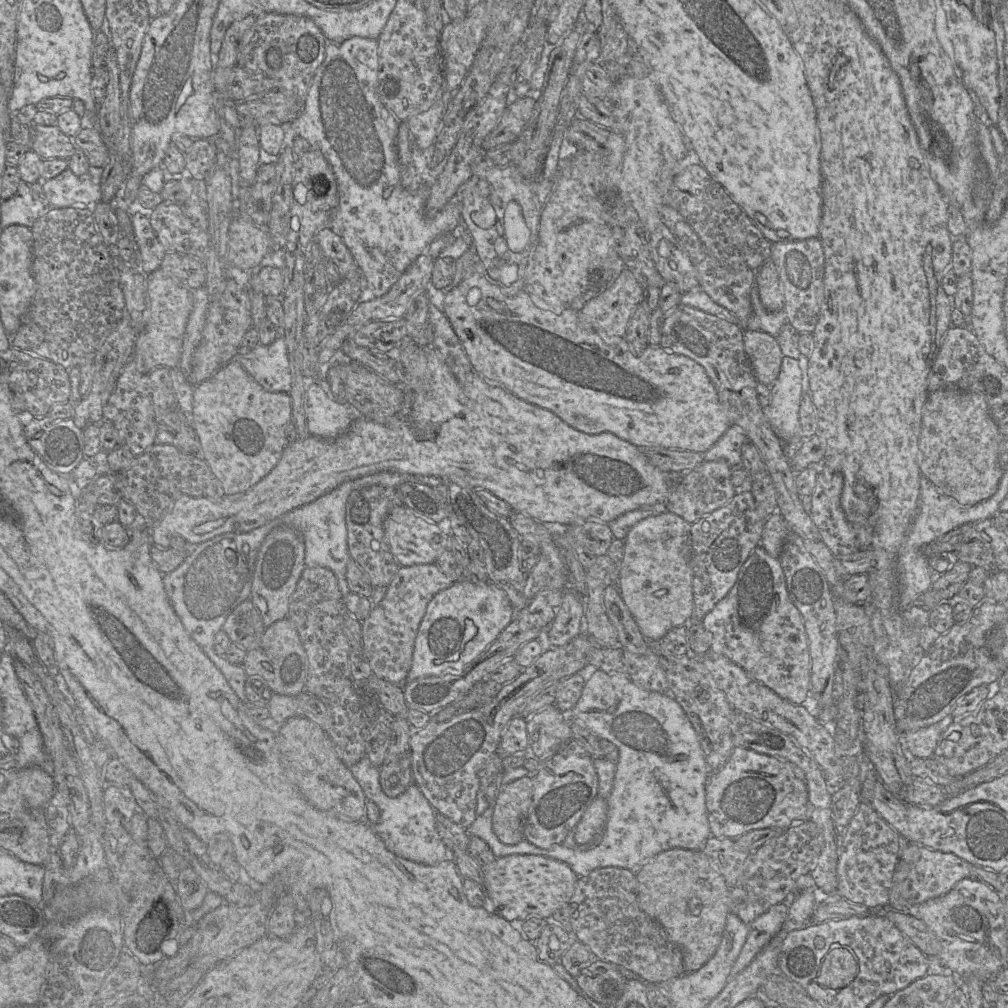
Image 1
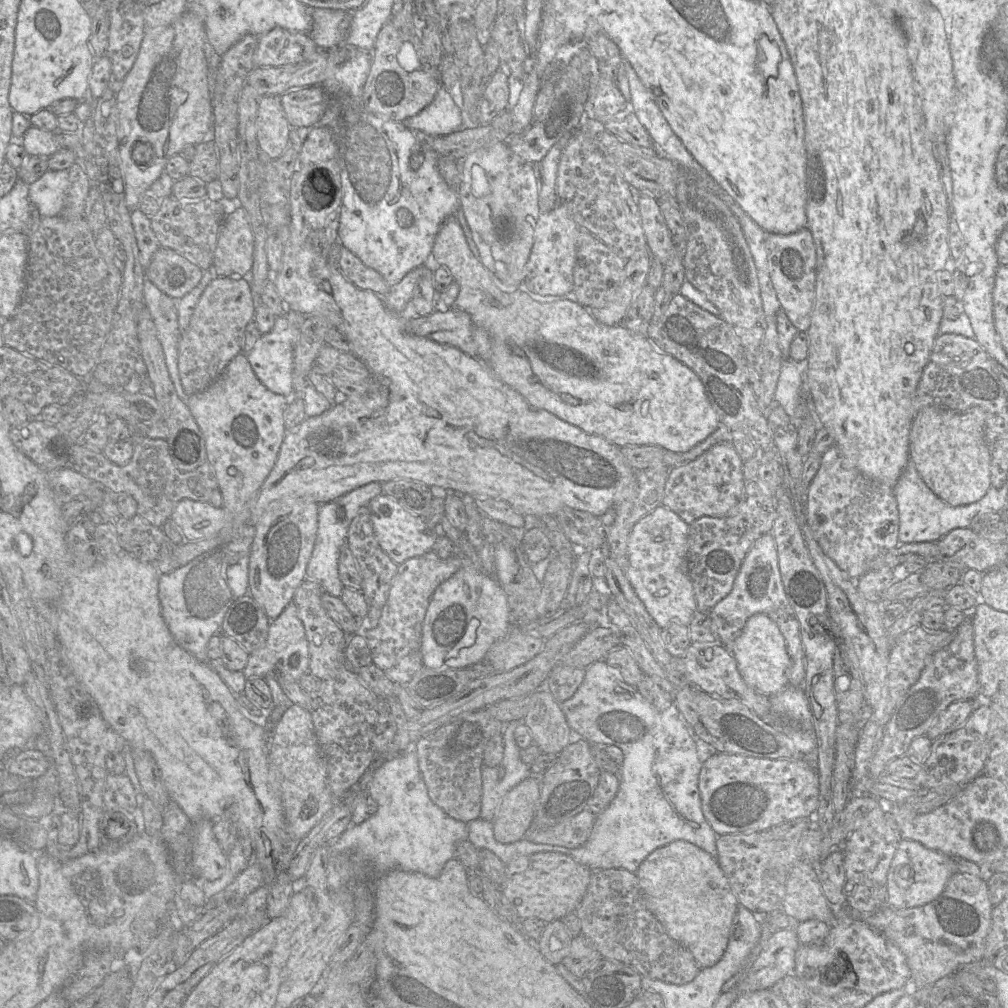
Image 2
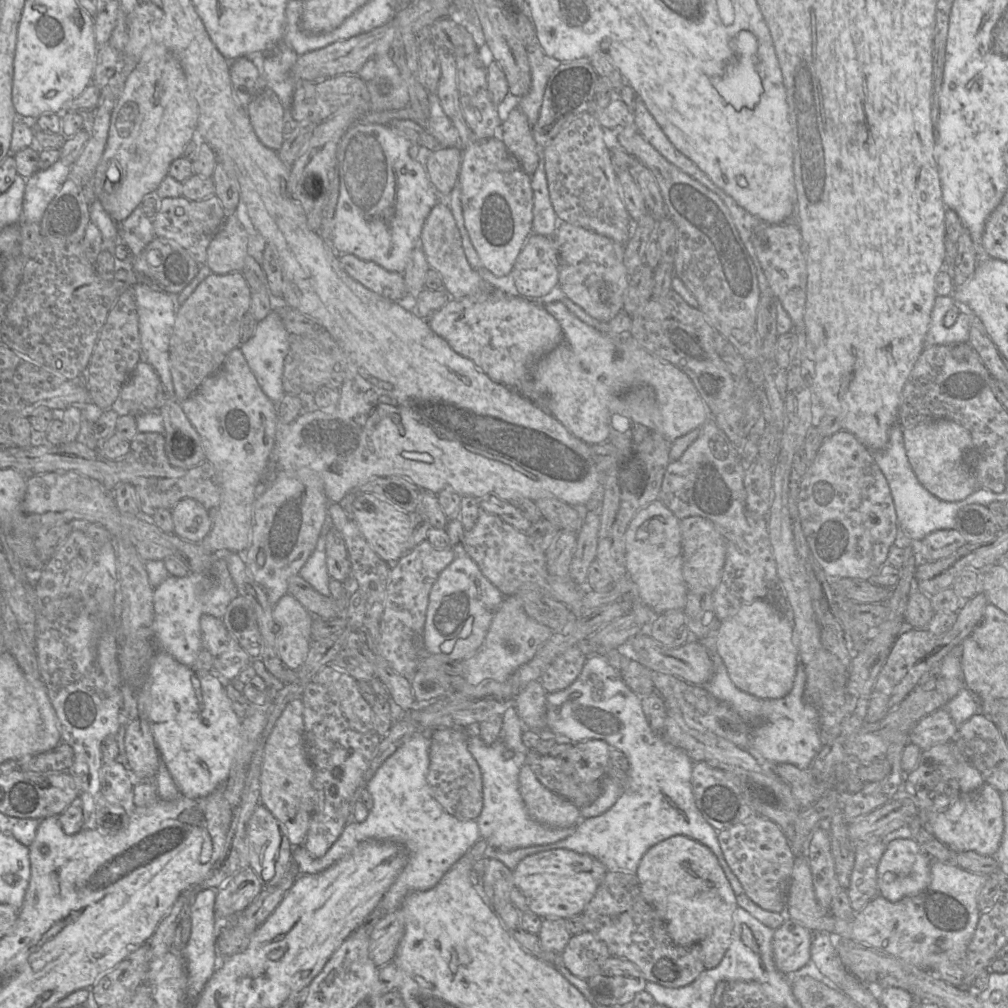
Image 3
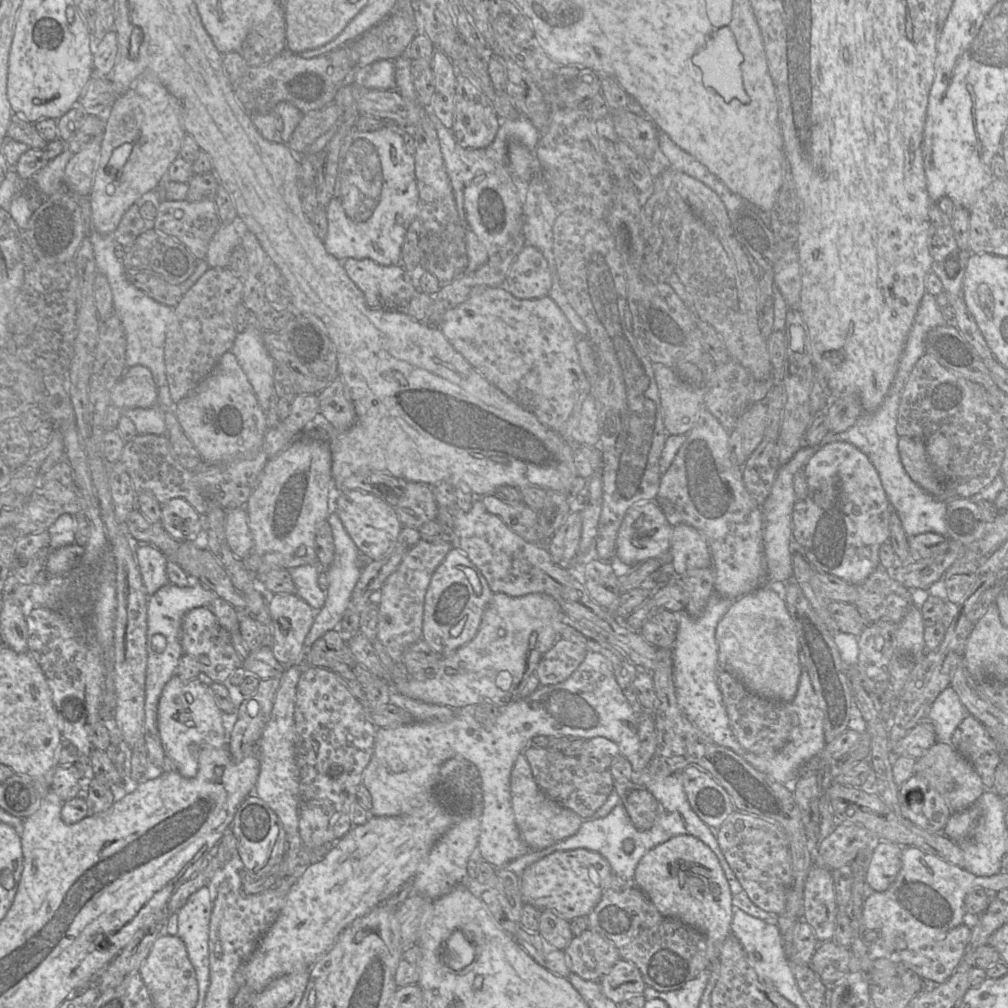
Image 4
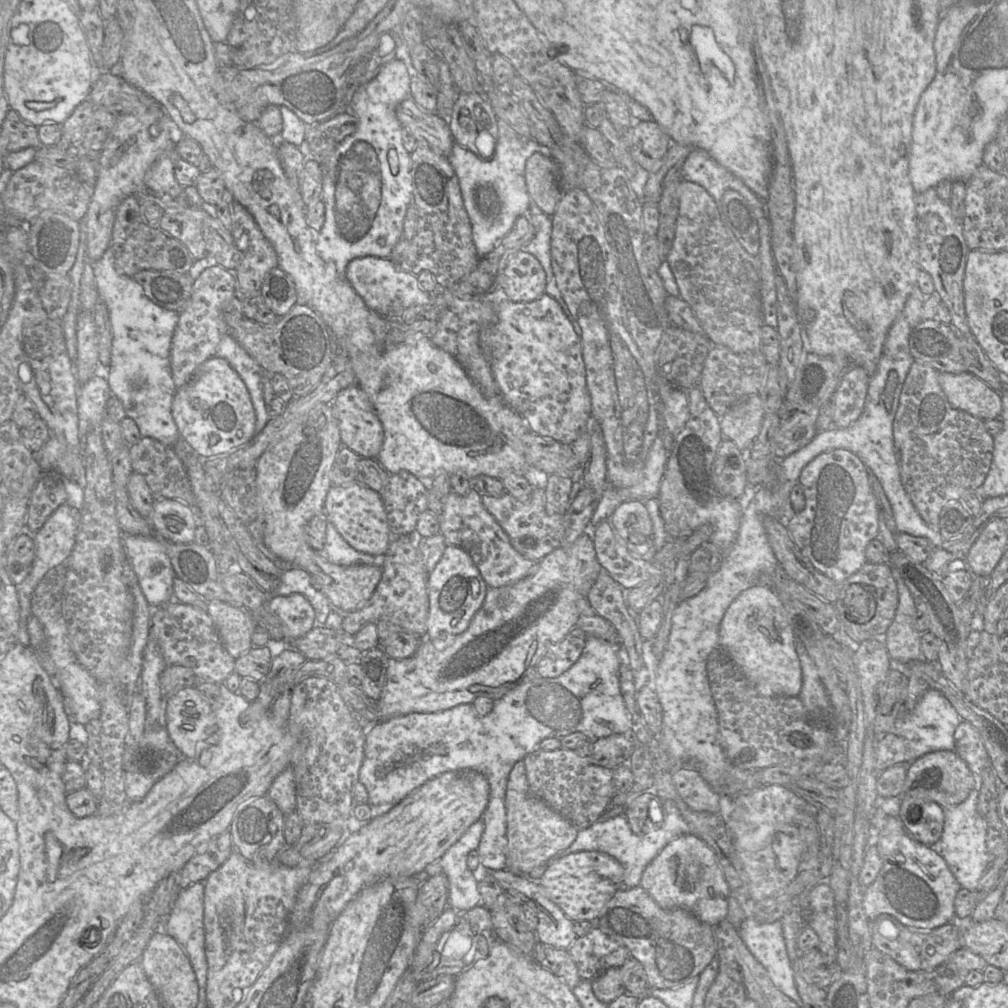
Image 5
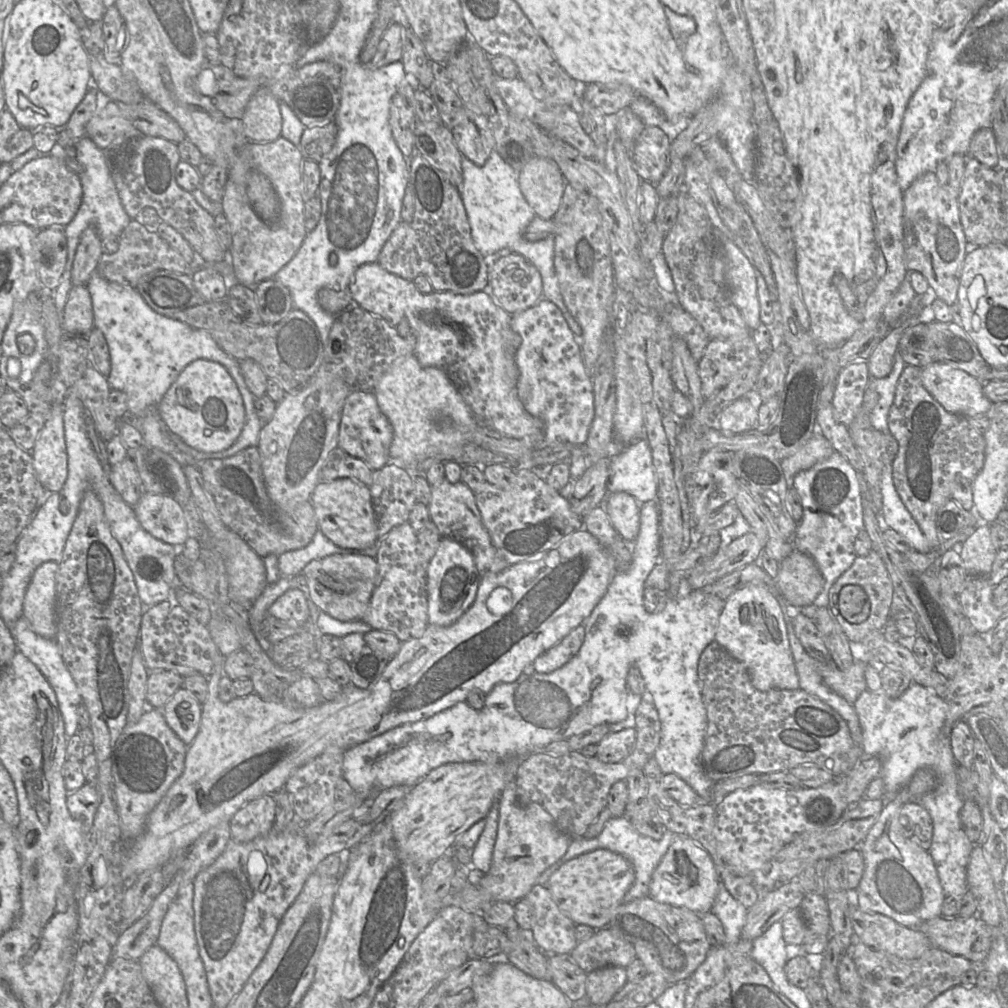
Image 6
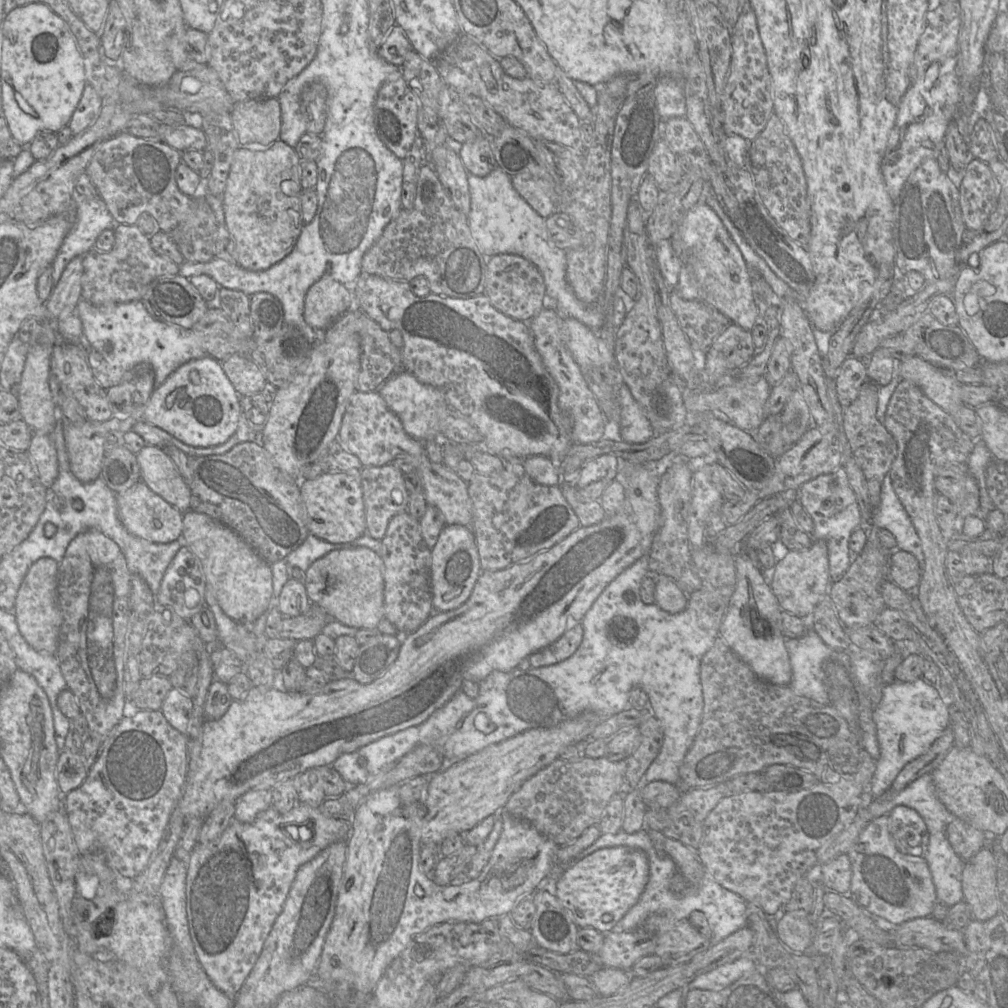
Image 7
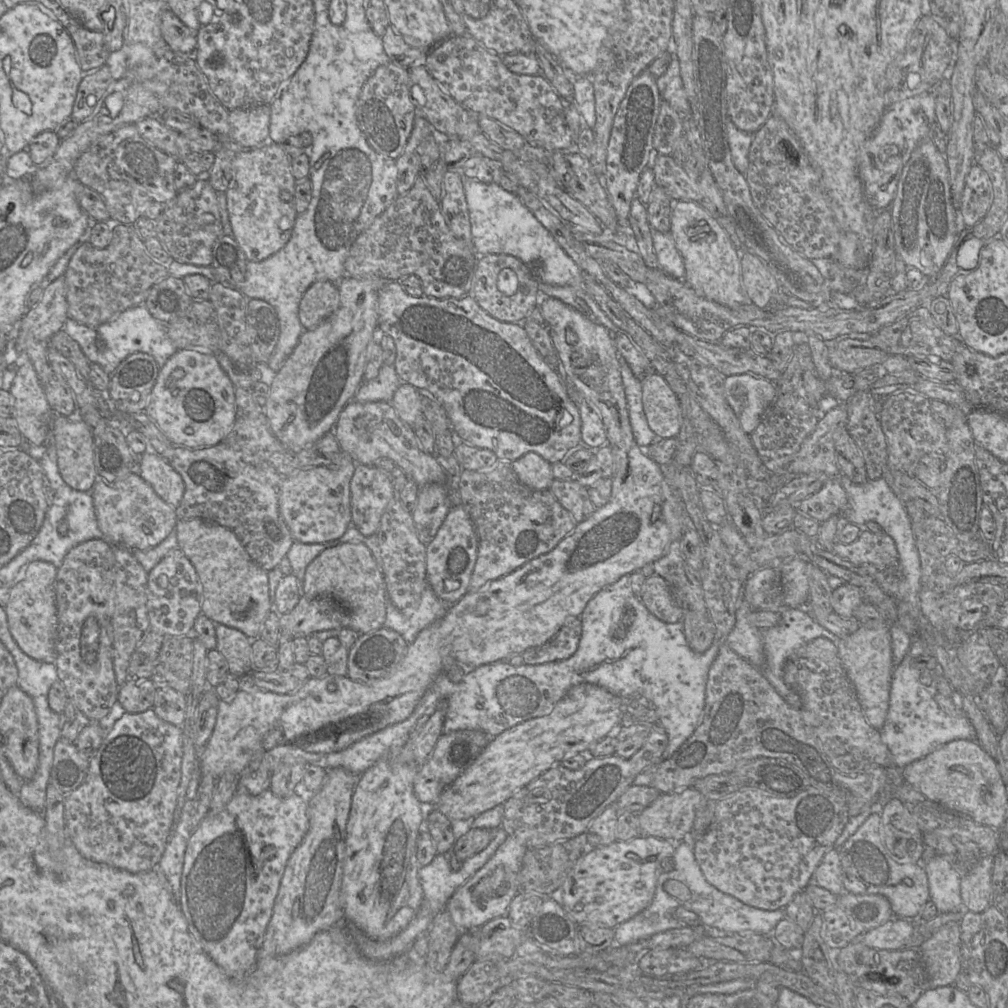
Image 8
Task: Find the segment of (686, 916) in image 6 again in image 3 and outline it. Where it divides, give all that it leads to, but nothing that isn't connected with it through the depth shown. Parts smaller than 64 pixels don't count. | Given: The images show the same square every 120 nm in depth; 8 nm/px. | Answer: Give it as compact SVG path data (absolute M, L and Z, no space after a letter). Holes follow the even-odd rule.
M607 871L582 917L585 931L602 940L612 957L631 961L648 982L669 988L684 987L706 969L698 945L680 946L672 941L664 922L642 897L636 874Z

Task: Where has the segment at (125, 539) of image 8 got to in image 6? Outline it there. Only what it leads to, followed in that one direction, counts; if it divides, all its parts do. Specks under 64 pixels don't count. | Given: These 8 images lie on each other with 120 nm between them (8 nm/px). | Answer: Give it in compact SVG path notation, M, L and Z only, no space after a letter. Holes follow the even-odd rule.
M145 491L134 511L142 528L164 543L181 548L190 536L188 512L170 494Z

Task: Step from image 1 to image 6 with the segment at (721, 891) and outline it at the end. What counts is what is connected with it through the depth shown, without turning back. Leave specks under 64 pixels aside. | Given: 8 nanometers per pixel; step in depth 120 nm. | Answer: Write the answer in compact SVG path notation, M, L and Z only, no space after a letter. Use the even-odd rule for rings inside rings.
M676 835L653 872L648 896L657 902L685 907L703 915L711 911L719 885L719 873L709 853L690 837Z

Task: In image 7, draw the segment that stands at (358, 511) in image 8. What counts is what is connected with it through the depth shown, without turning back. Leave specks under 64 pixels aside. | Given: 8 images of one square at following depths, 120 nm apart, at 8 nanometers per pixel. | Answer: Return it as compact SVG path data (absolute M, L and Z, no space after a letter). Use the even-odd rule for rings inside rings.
M393 464L360 470L366 533L381 540L392 517L408 511L409 493L403 473Z

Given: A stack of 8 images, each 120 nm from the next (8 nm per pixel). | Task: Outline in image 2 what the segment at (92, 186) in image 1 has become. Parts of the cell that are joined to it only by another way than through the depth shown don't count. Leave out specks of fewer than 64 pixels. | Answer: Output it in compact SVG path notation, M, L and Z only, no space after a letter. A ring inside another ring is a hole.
M48 169L29 185L29 199L42 217L58 216L69 188L68 170Z

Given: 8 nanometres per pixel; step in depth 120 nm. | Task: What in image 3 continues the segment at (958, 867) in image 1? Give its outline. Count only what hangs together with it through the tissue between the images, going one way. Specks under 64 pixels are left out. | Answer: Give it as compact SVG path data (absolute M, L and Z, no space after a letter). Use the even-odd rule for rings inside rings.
M907 833L891 834L883 839L887 845L877 868L879 895L890 902L897 902L925 890L930 883L932 858Z

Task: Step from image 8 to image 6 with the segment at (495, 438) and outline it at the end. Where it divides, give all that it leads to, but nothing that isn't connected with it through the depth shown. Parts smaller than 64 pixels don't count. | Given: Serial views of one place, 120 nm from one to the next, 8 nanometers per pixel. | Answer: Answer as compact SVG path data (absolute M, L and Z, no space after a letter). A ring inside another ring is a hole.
M378 262L359 266L348 289L355 305L385 319L392 326L397 326L402 320L408 321L411 333L416 338L413 354L420 365L443 370L480 424L504 436L528 440L534 447L546 444L543 422L525 410L517 394L519 371L515 354L521 338L511 328L512 315L501 308L488 291L469 295L435 291L424 294L417 290L413 281L388 272Z

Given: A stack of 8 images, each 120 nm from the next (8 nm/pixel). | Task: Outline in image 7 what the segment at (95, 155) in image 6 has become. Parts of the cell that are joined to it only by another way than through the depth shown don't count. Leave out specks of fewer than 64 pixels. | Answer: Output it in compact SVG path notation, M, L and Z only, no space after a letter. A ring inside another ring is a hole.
M75 197L74 222L65 236L52 264L54 285L58 283L65 267L75 257L85 255L95 247L99 234L105 229L114 229L117 223L104 200Z

